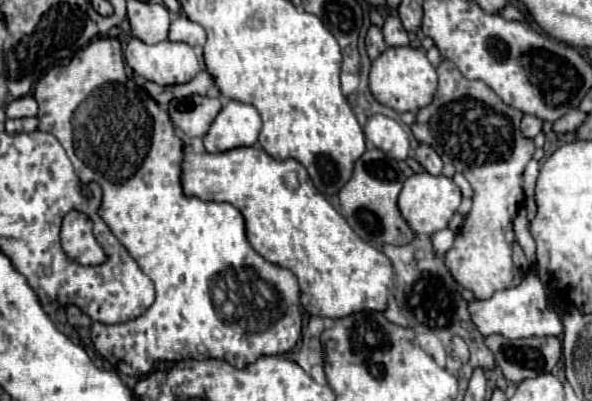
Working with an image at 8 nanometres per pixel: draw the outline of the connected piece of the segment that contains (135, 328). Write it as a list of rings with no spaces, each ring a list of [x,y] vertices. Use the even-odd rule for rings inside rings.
[[[116,38],[92,40],[68,66],[52,68],[38,80],[34,98],[40,106],[38,128],[58,138],[74,164],[80,182],[100,182],[104,190],[100,208],[102,220],[156,286],[154,304],[140,318],[124,324],[106,326],[90,320],[76,306],[66,308],[72,326],[90,326],[92,342],[102,358],[126,376],[144,378],[154,362],[218,358],[228,360],[234,368],[244,368],[260,356],[284,354],[296,346],[302,324],[296,276],[252,250],[244,234],[244,218],[232,204],[202,202],[182,194],[180,164],[184,142],[174,134],[168,112],[162,110],[132,78],[126,78],[124,54]],[[120,170],[136,172],[120,182]]]

